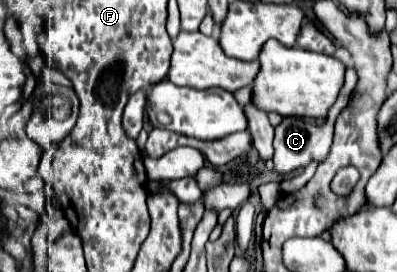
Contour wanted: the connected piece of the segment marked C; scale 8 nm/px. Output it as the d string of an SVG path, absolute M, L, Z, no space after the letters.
M329 116L329 120L319 130L315 124L303 118L283 118L281 124L275 126L275 170L285 176L289 172L295 172L297 168L305 168L311 160L321 162L331 148L333 120L335 116Z

